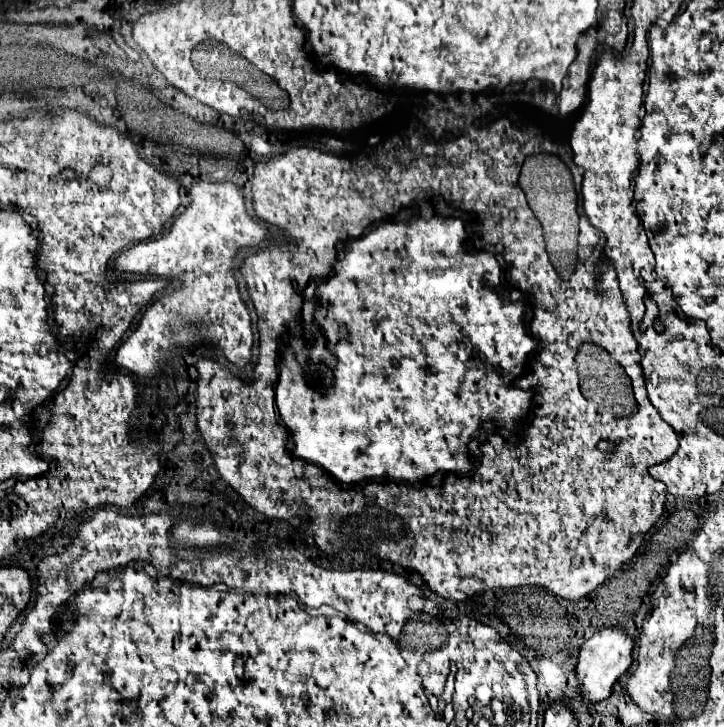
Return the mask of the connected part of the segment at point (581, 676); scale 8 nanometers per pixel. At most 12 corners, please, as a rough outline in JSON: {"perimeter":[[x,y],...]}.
{"perimeter":[[604,627],[580,649],[578,695],[608,699],[632,665],[632,639]]}

